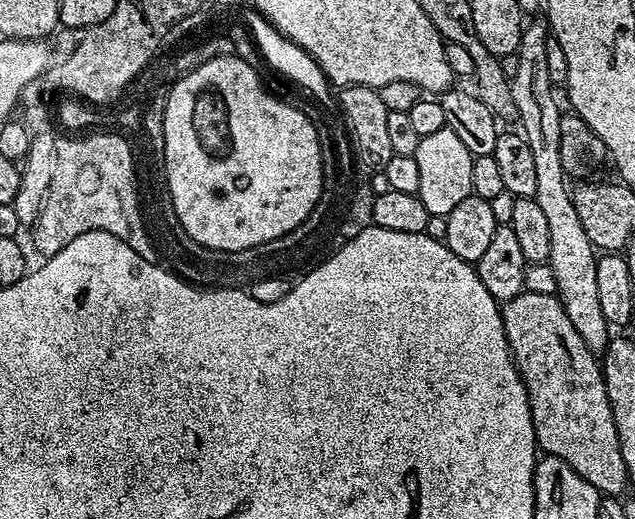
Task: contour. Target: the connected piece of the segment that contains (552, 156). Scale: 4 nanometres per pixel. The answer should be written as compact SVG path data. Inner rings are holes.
M532 17L524 25L521 44L517 51L517 76L510 78L511 91L513 92L517 123L519 122L520 126L518 126L518 129L529 144L529 149L533 151L533 160L535 161L534 165L537 171L537 192L534 198L537 200L537 205L541 207L549 228L549 256L547 257L547 262L555 277L557 297L559 303L565 308L565 316L569 316L569 321L573 323L573 328L577 328L577 336L581 336L581 340L585 340L588 348L599 356L607 348L609 327L605 316L601 313L601 304L597 304L597 268L595 267L597 251L595 245L589 240L589 236L585 236L585 228L577 217L577 208L571 199L572 191L569 189L569 186L567 190L569 179L566 172L561 168L561 120L563 115L559 114L556 103L552 99L555 86L549 80L549 68L547 66L545 49L548 37L549 27L546 17Z

